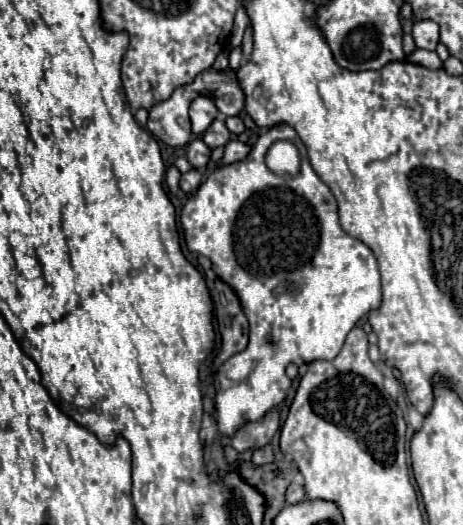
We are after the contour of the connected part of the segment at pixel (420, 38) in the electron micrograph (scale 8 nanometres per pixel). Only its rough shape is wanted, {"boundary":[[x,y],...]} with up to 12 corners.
{"boundary":[[431,20],[415,22],[417,48],[435,50],[439,26]]}

